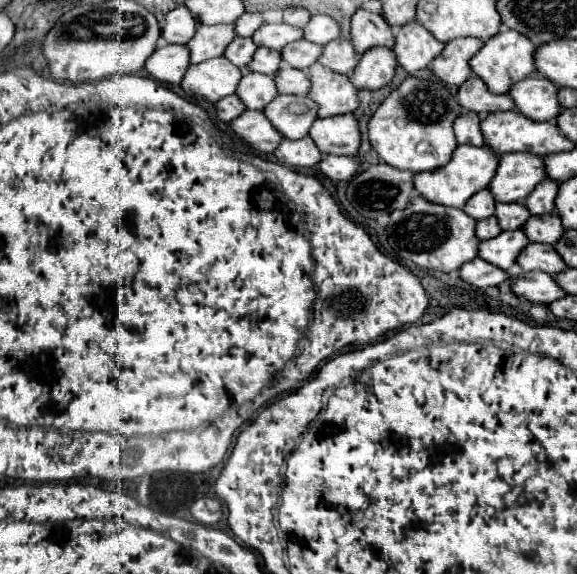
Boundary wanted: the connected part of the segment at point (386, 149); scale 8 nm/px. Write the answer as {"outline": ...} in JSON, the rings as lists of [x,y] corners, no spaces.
{"outline":[[[408,76],[374,112],[368,124],[368,138],[378,156],[394,168],[410,170],[414,174],[442,168],[458,146],[454,136],[454,120],[460,112],[462,106],[446,84],[440,80]]]}

